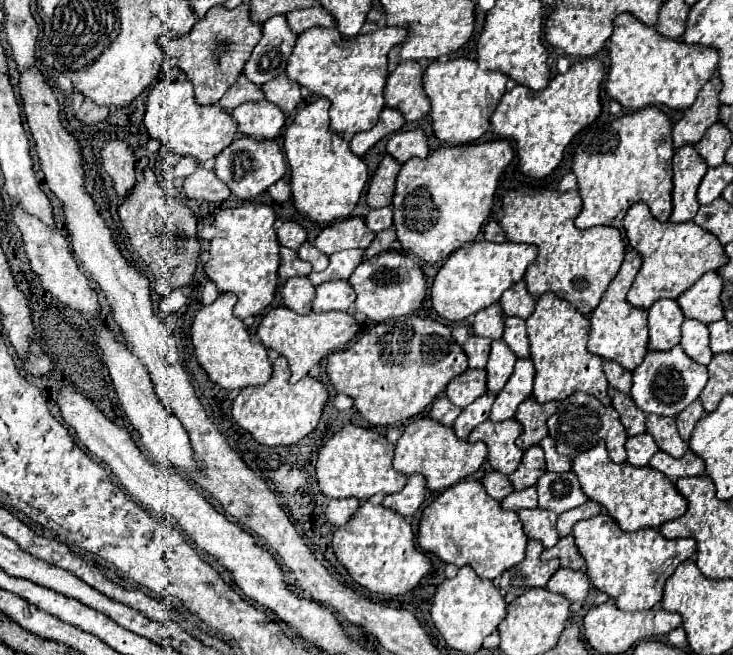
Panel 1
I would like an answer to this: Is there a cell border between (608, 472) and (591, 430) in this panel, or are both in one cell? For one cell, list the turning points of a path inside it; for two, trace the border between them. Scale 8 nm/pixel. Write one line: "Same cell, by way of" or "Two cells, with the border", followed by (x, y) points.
Two cells, with the border (572, 461), (578, 455), (581, 455), (581, 452), (594, 448), (598, 443), (606, 444), (609, 458), (615, 464), (624, 464), (626, 461)

